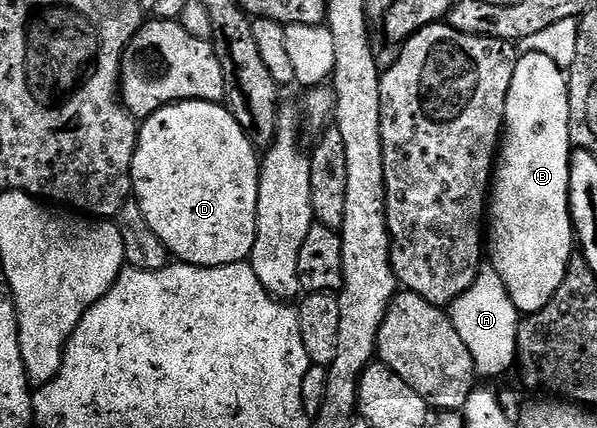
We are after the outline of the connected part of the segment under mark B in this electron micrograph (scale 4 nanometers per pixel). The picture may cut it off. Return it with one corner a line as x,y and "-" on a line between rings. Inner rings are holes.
548,55
519,56
506,101
505,125
510,128
510,141
501,138
488,194
488,261
504,279
504,287
508,287
508,295
522,315
536,313
552,300
564,282
570,257
576,253
574,222
570,219
569,83
562,79
558,93
550,89
553,73
556,66

